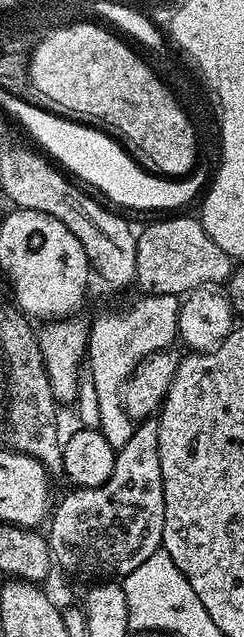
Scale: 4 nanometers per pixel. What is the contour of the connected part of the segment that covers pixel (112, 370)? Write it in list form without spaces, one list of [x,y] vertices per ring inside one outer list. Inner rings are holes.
[[[163,292],[157,296],[137,295],[133,304],[117,312],[104,312],[91,321],[88,330],[88,351],[86,372],[92,375],[92,396],[96,399],[95,423],[110,446],[120,449],[129,442],[134,429],[134,420],[124,408],[124,385],[132,372],[146,357],[161,350],[171,349],[172,339],[176,340],[177,316],[180,313],[181,297]]]

